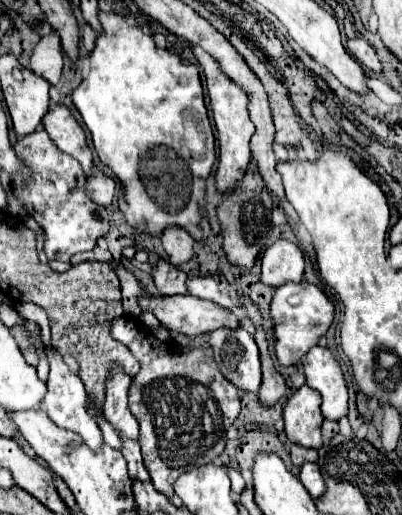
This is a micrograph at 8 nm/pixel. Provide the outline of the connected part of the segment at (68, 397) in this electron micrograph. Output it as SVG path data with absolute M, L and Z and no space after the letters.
M46 350L46 356L50 362L50 376L48 376L48 392L42 400L42 408L46 410L46 414L50 416L50 420L54 424L80 434L82 440L90 448L98 448L104 440L102 440L102 432L100 432L96 420L86 412L86 390L84 390L82 380L68 370L68 366L62 362L62 356L58 352Z

